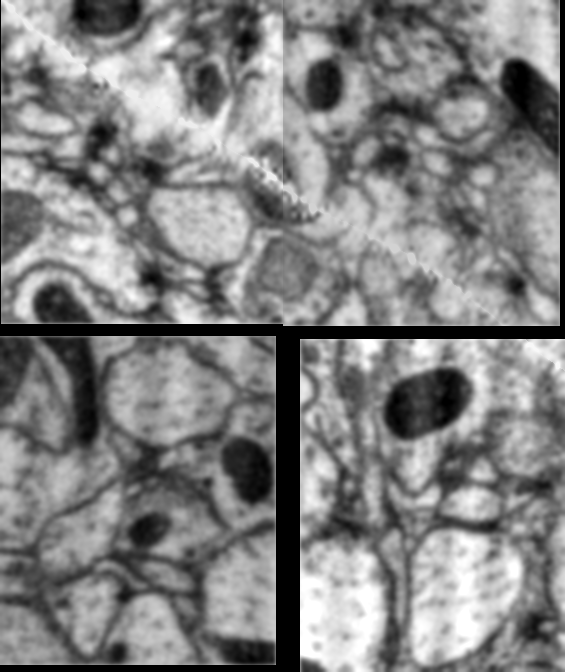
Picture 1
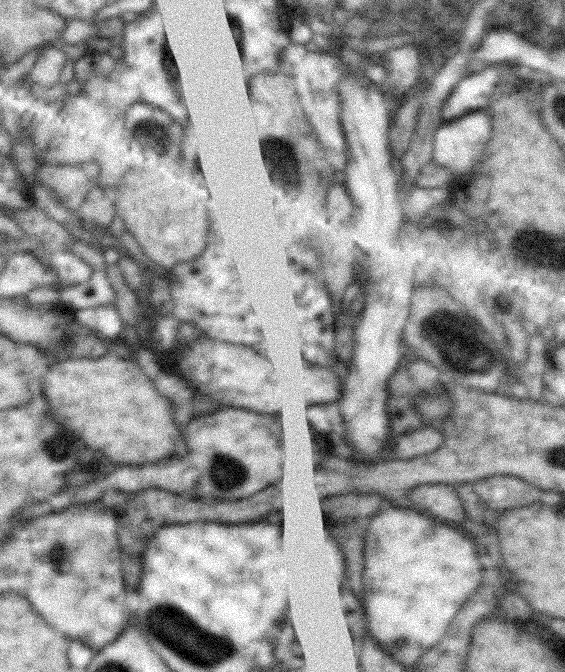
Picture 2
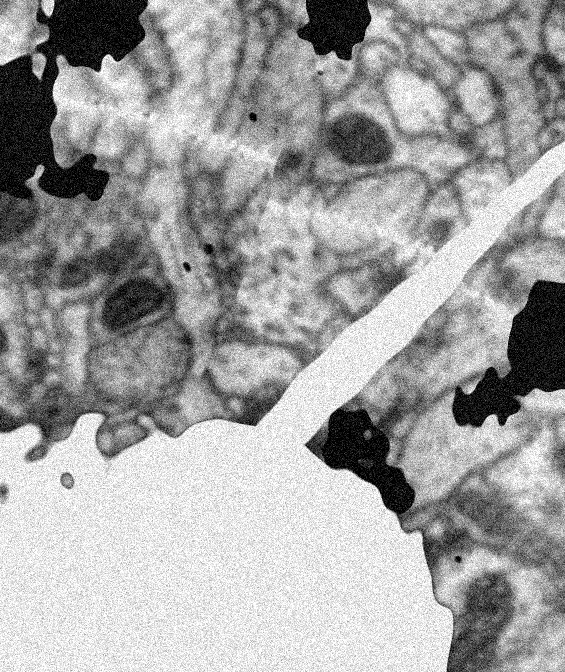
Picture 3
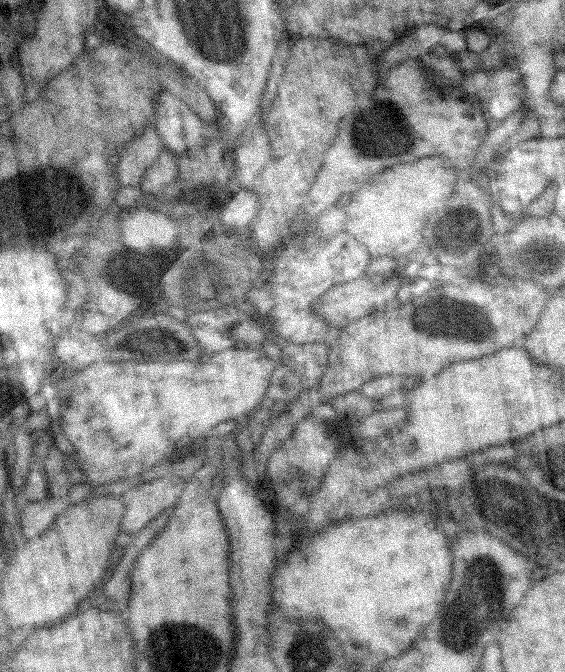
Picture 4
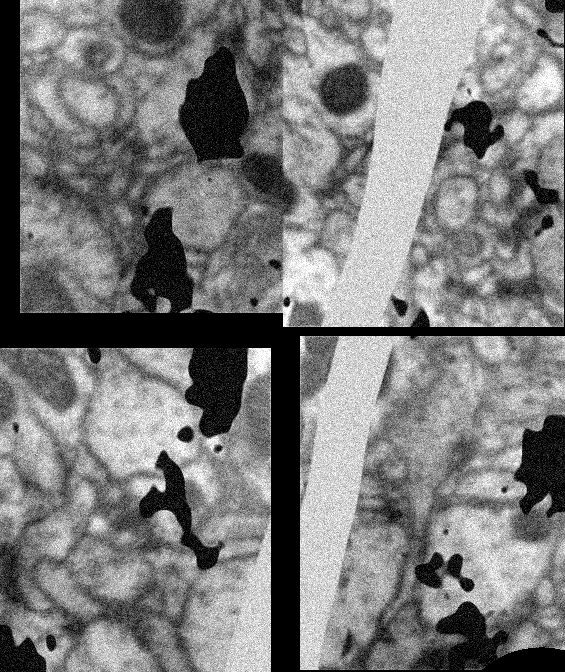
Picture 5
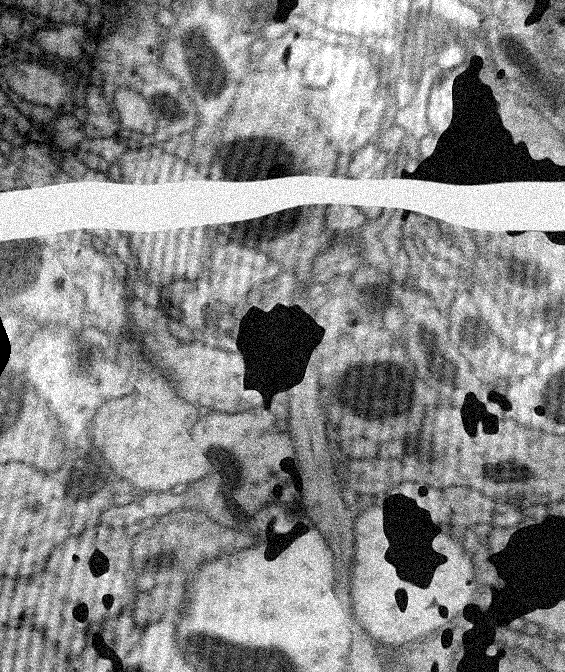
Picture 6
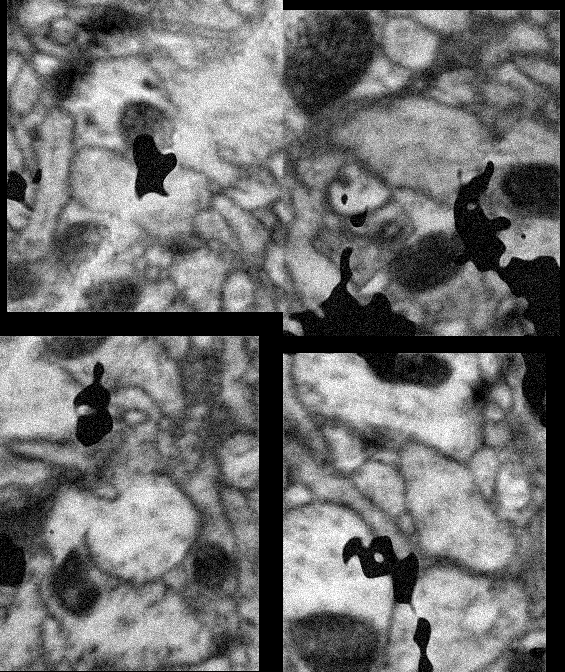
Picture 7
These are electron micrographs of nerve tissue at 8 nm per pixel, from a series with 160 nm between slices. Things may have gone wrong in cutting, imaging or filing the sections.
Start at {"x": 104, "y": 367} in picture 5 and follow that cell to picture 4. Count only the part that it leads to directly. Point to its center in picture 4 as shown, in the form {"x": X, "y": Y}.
{"x": 505, "y": 398}

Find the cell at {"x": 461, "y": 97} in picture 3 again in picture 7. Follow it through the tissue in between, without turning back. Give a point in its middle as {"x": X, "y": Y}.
{"x": 25, "y": 93}

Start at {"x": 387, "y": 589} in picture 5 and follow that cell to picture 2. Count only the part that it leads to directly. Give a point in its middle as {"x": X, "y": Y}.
{"x": 209, "y": 600}

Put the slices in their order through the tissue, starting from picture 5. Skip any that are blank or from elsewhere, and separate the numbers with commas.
5, 1, 6, 2, 3, 4, 7

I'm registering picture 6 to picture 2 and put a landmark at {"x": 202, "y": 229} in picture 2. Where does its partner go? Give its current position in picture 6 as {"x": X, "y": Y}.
{"x": 198, "y": 245}

